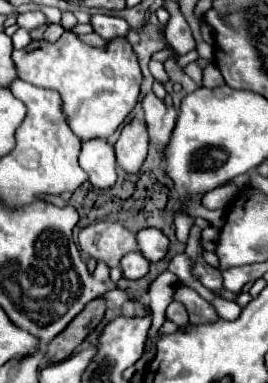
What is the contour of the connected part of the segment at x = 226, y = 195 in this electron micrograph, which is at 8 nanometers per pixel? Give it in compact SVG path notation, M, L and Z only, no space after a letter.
M221 185L221 187L215 187L209 193L205 193L201 203L207 209L223 209L235 199L235 195L237 195L237 189L233 185Z

